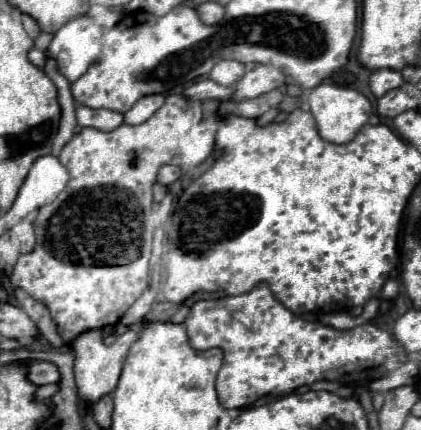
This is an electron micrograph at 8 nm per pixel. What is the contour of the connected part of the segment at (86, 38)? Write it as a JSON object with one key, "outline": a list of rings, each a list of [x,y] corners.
{"outline":[[[79,16],[55,32],[49,54],[57,60],[57,70],[73,84],[79,80],[101,46],[101,28],[89,16]]]}

